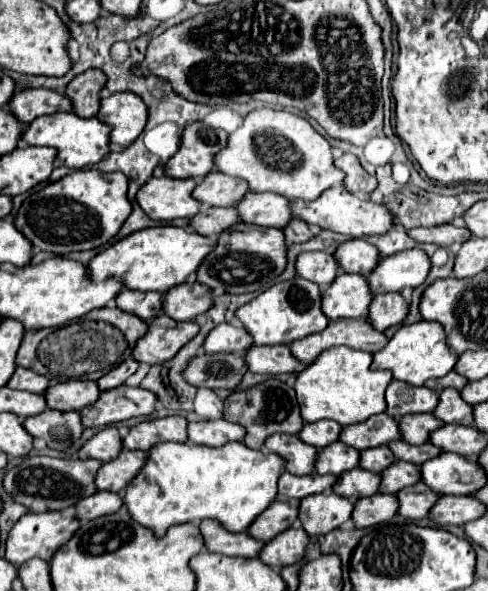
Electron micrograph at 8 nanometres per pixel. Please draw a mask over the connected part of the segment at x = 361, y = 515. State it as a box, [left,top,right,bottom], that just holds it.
[352,494,398,528]

